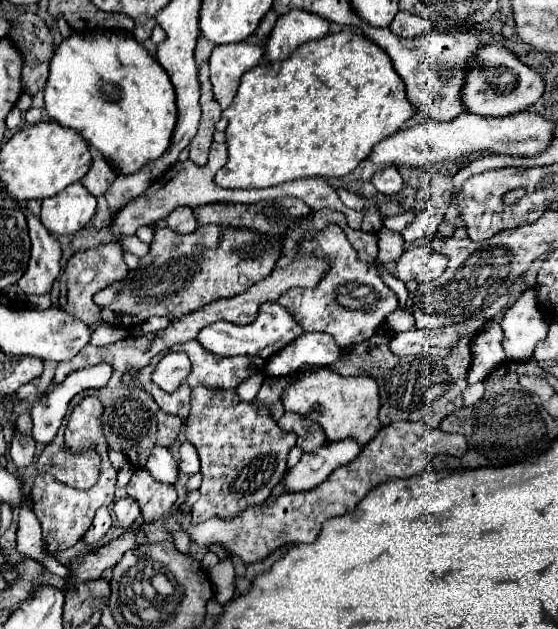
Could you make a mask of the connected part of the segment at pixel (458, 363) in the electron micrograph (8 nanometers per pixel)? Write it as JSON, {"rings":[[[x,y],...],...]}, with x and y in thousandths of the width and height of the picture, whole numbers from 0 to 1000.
{"rings":[[[674,529],[667,539],[645,548],[631,548],[624,564],[602,574],[591,587],[606,596],[663,596],[674,603],[685,634],[681,669],[685,676],[699,676],[710,669],[760,669],[771,679],[785,679],[789,669],[810,653],[832,644],[828,625],[839,615],[839,583],[846,574],[842,539],[824,539],[803,564],[735,564],[713,568],[695,555],[695,533]]]}

